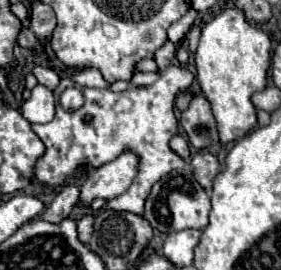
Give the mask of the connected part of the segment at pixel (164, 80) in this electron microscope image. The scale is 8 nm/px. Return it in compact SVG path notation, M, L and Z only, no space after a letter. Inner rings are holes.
M168 65L168 67L166 67L166 69L158 69L158 75L160 75L160 77L158 77L158 81L156 81L156 83L154 83L154 85L146 85L146 87L134 87L134 89L128 89L128 91L122 91L122 93L114 93L114 91L110 91L110 89L88 89L88 87L80 87L80 85L74 85L74 83L72 83L72 81L70 81L70 79L68 79L68 77L64 77L64 79L60 79L60 83L58 83L58 87L56 87L56 89L54 89L54 99L56 99L56 117L54 117L54 119L52 119L52 121L50 121L50 123L44 123L44 125L40 125L40 127L32 127L32 129L34 129L34 133L36 133L36 135L38 135L38 137L40 137L40 139L42 139L42 143L44 143L44 145L46 145L46 153L44 153L44 157L40 157L40 159L38 159L38 163L36 163L36 179L38 179L38 181L40 181L40 183L44 183L44 185L50 185L50 187L62 187L62 185L66 185L66 183L68 183L68 179L70 179L70 177L74 177L74 173L76 173L76 171L78 171L78 169L80 169L80 167L82 166L87 166L88 168L90 167L99 167L109 161L114 160L117 156L119 156L122 151L132 151L132 153L136 153L136 155L138 155L138 175L136 175L136 177L134 177L134 183L132 183L132 185L130 185L130 187L128 187L128 191L126 191L126 193L122 193L122 195L120 195L120 197L116 197L116 199L112 199L112 201L108 201L106 203L106 207L108 209L114 209L114 211L130 211L130 213L136 213L136 215L142 215L142 213L144 213L144 201L146 201L146 197L148 197L148 193L150 193L150 189L152 189L152 185L154 185L154 183L156 183L156 181L158 181L158 179L162 179L162 177L164 177L164 175L168 175L168 173L170 173L170 171L174 171L174 169L180 169L180 167L182 167L182 165L184 165L184 161L182 161L182 159L180 159L180 157L178 157L178 155L176 155L176 153L174 153L174 151L172 151L172 149L170 149L170 147L168 147L168 141L170 141L170 139L172 139L172 137L174 137L174 135L178 135L178 121L176 121L176 117L174 117L174 109L172 109L172 105L174 105L174 97L176 97L176 95L178 95L178 93L182 93L182 91L186 91L186 89L188 89L188 87L190 87L190 85L192 85L192 81L194 81L194 75L192 75L192 73L190 73L190 71L188 71L188 69L182 69L182 67L178 67L178 65ZM72 85L74 85L74 87L78 87L78 89L80 89L80 91L82 91L82 95L84 95L84 99L86 99L86 103L84 103L84 107L82 107L82 109L78 109L78 111L74 111L74 113L70 113L70 111L64 111L64 109L62 109L62 107L60 107L60 103L58 103L58 99L60 99L60 93L62 93L62 91L64 91L64 89L66 89L66 87L72 87Z

